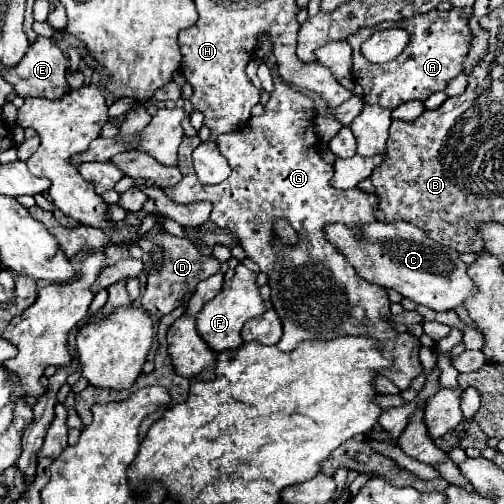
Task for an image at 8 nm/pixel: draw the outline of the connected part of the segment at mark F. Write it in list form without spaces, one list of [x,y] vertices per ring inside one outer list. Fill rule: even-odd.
[[[239,263],[236,266],[236,276],[230,282],[226,282],[222,292],[216,298],[212,298],[210,302],[206,302],[204,308],[196,314],[196,330],[206,340],[210,350],[214,350],[218,354],[220,352],[234,354],[234,350],[242,344],[240,330],[242,330],[244,322],[264,314],[266,308],[258,294],[258,286],[254,282],[254,278],[256,278],[256,274],[252,270],[248,270],[244,264]]]

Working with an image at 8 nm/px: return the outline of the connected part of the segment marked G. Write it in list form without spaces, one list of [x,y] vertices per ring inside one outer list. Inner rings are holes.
[[[272,72],[272,76],[276,88],[264,106],[264,114],[250,118],[250,122],[236,132],[218,136],[220,152],[228,158],[232,174],[216,186],[200,184],[192,166],[192,150],[196,144],[184,140],[178,148],[182,182],[164,192],[176,202],[210,200],[214,206],[210,220],[220,228],[232,230],[248,258],[268,274],[268,284],[272,288],[270,300],[284,326],[284,334],[276,344],[280,350],[290,352],[304,340],[370,336],[392,362],[382,374],[400,390],[406,390],[412,380],[424,372],[418,360],[418,338],[410,332],[396,332],[392,328],[386,288],[362,280],[354,266],[324,238],[324,228],[330,222],[344,222],[350,228],[374,222],[376,196],[360,188],[338,190],[330,186],[334,168],[326,164],[316,150],[314,102],[288,88],[276,72]],[[276,218],[286,218],[294,230],[298,230],[300,242],[296,246],[284,246],[282,250],[270,246],[272,222]]]

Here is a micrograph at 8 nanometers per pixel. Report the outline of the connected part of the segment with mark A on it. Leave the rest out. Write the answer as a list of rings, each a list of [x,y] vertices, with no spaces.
[[[452,8],[448,12],[430,10],[426,14],[416,14],[414,18],[402,20],[396,24],[396,28],[402,28],[410,34],[410,42],[406,44],[404,52],[386,62],[386,64],[372,64],[368,62],[362,52],[360,44],[374,34],[374,28],[364,28],[348,38],[348,44],[352,46],[352,80],[358,82],[364,88],[364,102],[376,104],[386,110],[394,110],[396,106],[420,100],[424,102],[430,94],[446,90],[448,82],[462,74],[462,62],[470,50],[470,28],[468,18],[472,10],[470,8]]]

